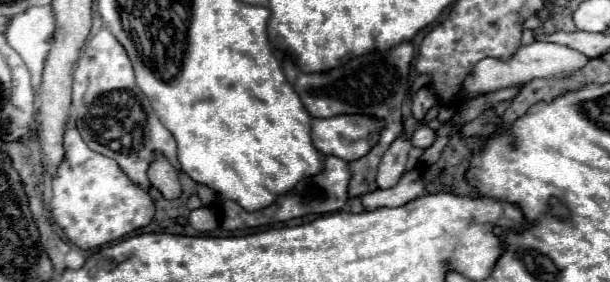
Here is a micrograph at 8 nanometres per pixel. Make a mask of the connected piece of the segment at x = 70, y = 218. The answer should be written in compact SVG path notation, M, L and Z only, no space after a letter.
M69 127L65 135L65 151L67 153L59 167L59 173L51 179L51 215L57 221L57 225L67 233L69 241L73 241L81 249L97 249L151 223L155 215L155 205L149 193L131 183L131 179L119 169L119 165L113 159L91 151L73 127Z

